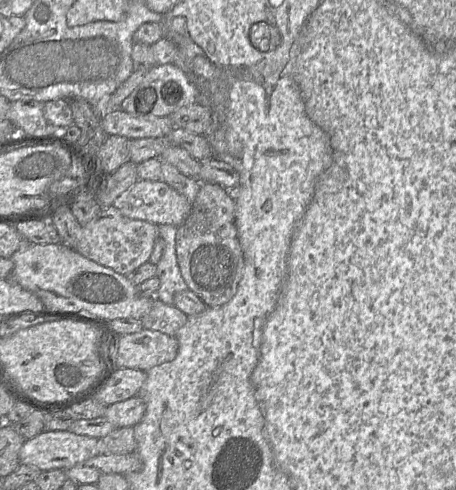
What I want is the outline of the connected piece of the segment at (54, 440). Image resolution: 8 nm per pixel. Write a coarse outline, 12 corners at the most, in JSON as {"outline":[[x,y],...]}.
{"outline":[[68,430],[25,440],[19,460],[67,470],[98,455],[97,438]]}

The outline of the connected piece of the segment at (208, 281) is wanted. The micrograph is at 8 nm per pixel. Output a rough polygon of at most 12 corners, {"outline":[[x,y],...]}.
{"outline":[[201,182],[176,233],[189,290],[235,295],[244,255],[229,191]]}

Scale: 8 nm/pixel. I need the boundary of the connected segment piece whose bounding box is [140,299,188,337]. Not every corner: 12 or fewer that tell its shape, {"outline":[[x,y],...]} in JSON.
{"outline":[[154,299],[141,319],[144,329],[169,336],[187,322],[174,305]]}

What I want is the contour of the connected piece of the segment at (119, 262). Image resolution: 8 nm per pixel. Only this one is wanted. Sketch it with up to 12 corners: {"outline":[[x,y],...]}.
{"outline":[[102,207],[74,250],[127,275],[148,262],[156,224]]}

